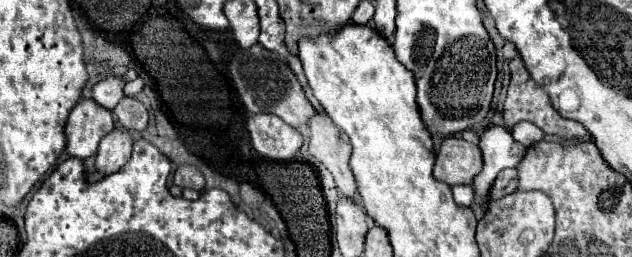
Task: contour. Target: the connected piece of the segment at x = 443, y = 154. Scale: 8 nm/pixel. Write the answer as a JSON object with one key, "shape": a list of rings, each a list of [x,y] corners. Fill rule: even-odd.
{"shape":[[[450,136],[442,140],[440,148],[436,150],[434,162],[434,178],[446,182],[450,186],[456,184],[472,184],[472,178],[482,170],[482,154],[480,148]]]}

